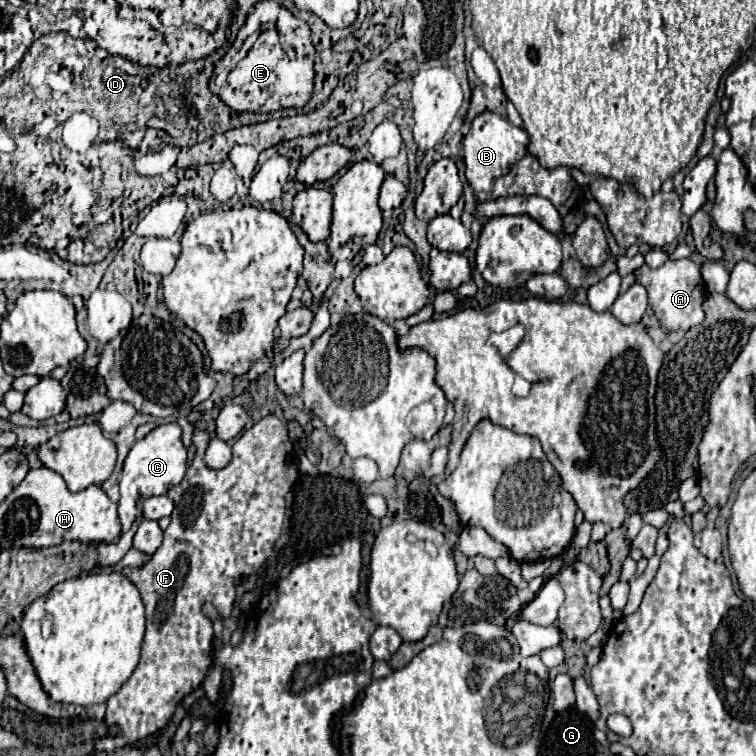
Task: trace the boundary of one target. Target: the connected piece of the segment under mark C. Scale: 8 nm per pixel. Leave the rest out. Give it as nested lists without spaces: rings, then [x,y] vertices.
[[[160,424],[146,438],[138,440],[128,452],[120,478],[120,500],[118,500],[118,516],[124,532],[128,532],[136,520],[142,520],[142,512],[140,512],[142,500],[154,494],[166,494],[172,486],[182,482],[188,458],[180,436],[182,430],[178,424]]]

